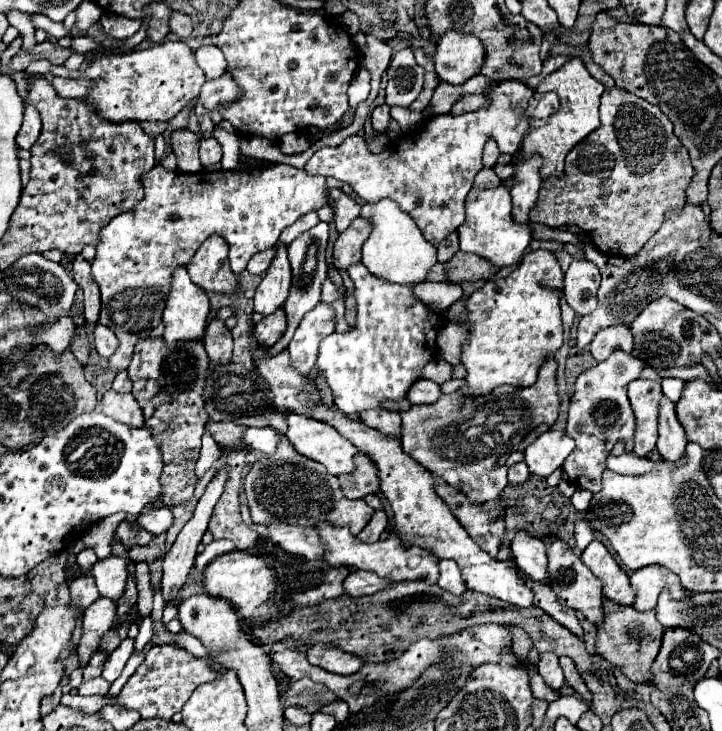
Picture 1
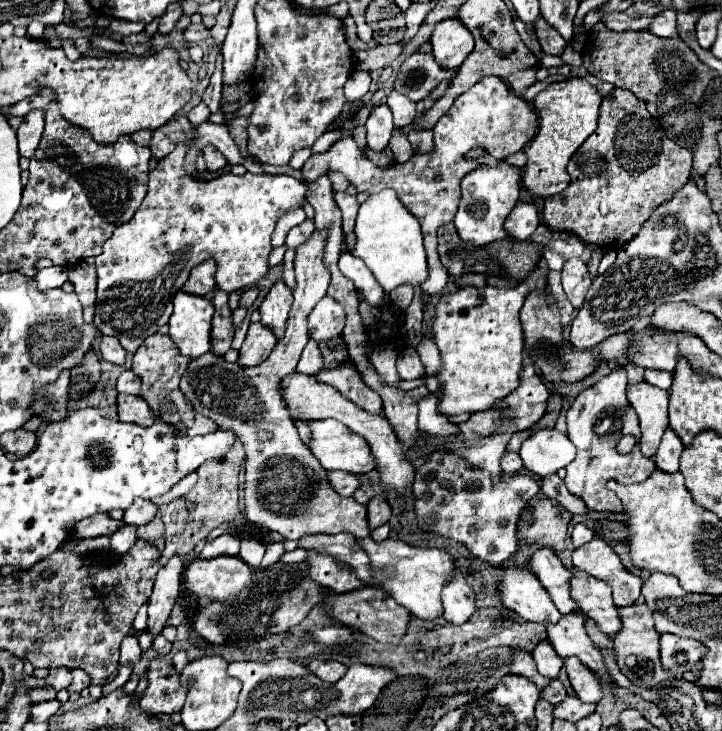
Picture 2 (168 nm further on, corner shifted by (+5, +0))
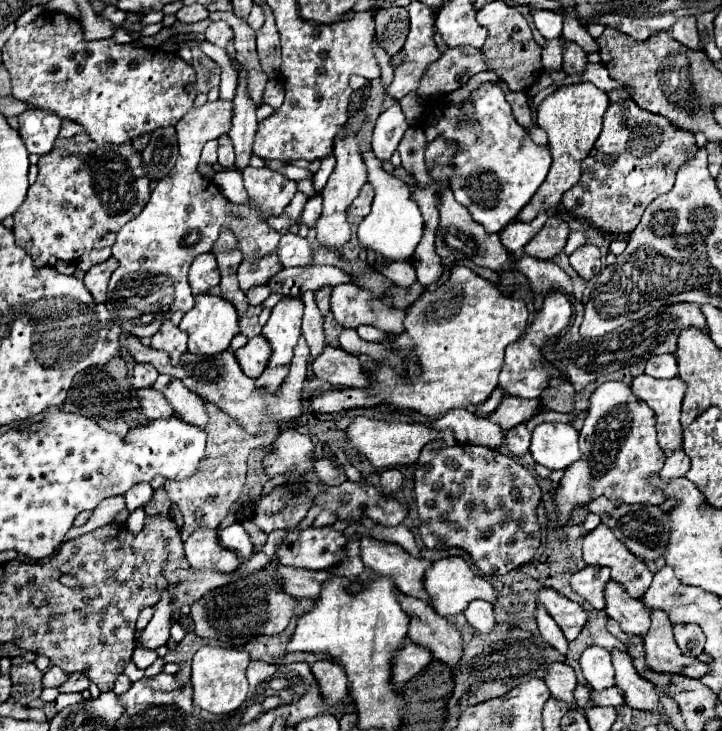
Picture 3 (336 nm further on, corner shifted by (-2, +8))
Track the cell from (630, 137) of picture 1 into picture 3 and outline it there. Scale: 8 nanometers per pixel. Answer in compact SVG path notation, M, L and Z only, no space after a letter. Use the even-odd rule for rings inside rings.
M632 98L612 102L592 152L582 160L582 178L564 194L562 206L602 232L630 234L646 206L672 188L680 164L692 160L696 148L694 134L672 126L666 116L640 108Z

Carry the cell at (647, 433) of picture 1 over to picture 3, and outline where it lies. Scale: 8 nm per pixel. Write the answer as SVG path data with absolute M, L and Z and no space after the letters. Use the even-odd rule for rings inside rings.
M646 374L633 378L631 389L637 398L646 402L656 414L658 444L664 452L672 452L682 446L680 406L686 392L686 384L680 378L660 380Z

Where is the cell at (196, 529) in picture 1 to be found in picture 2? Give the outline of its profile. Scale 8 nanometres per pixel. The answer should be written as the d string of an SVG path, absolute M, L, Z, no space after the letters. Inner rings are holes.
M173 556L171 560L167 560L165 568L161 568L155 578L155 588L147 604L149 618L147 618L147 628L145 628L147 632L151 632L151 636L161 634L169 618L169 612L181 594L181 572L183 572L183 558Z

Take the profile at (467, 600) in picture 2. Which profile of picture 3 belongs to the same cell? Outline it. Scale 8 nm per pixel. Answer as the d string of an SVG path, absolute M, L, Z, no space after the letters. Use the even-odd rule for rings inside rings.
M474 600L472 604L468 604L468 608L464 610L466 620L480 632L490 632L494 628L494 616L492 616L492 604L488 602L480 602Z

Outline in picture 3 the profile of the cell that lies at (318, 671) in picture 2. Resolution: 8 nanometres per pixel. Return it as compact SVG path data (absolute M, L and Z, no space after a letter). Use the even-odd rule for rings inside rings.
M318 660L312 666L312 672L328 704L338 704L344 696L348 696L348 678L344 676L344 668L340 668L340 664Z

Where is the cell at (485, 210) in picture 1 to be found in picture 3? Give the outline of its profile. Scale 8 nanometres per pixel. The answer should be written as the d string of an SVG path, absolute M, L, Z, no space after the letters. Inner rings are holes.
M482 84L472 92L474 112L468 116L478 124L458 128L462 114L458 112L460 104L436 106L428 104L420 126L424 126L428 142L436 136L444 136L448 142L460 142L458 154L452 158L456 164L456 174L450 180L450 188L454 198L468 208L472 220L482 224L488 232L502 232L506 224L510 224L518 212L528 204L538 186L544 182L550 168L550 152L548 146L538 146L530 140L524 128L512 116L510 104L496 84Z

